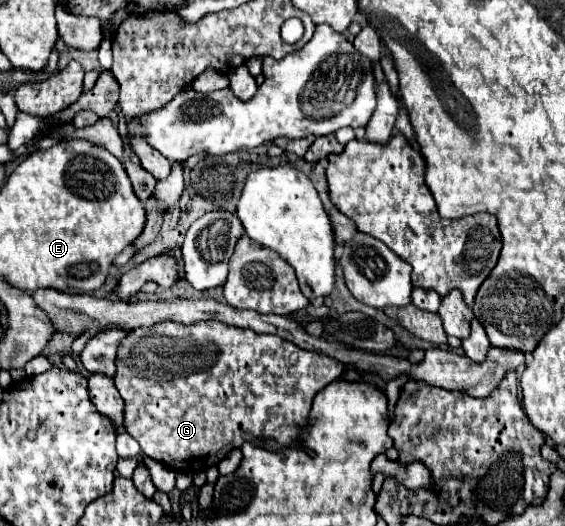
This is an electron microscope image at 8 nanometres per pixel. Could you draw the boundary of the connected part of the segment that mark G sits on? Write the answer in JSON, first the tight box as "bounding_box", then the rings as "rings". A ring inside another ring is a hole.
{"bounding_box":[114,323,344,473],"rings":[[[156,323],[150,327],[136,327],[130,329],[130,333],[120,341],[118,345],[118,353],[116,353],[116,373],[114,373],[114,383],[116,389],[120,391],[122,399],[124,399],[124,429],[140,443],[140,449],[154,461],[170,467],[172,471],[182,471],[182,473],[198,473],[204,471],[208,467],[214,467],[222,461],[224,451],[230,449],[238,449],[242,445],[242,437],[248,441],[256,441],[258,437],[264,437],[264,441],[268,441],[268,449],[274,451],[284,451],[288,447],[294,447],[300,443],[300,429],[308,423],[310,417],[310,407],[312,407],[312,399],[318,391],[322,391],[328,383],[336,381],[342,373],[344,373],[344,365],[340,361],[336,361],[334,357],[322,355],[322,353],[314,353],[314,351],[306,351],[290,341],[284,341],[280,337],[274,335],[260,335],[254,333],[252,329],[238,329],[234,325],[226,325],[226,323],[192,323],[192,325],[180,325],[180,323]]]}

